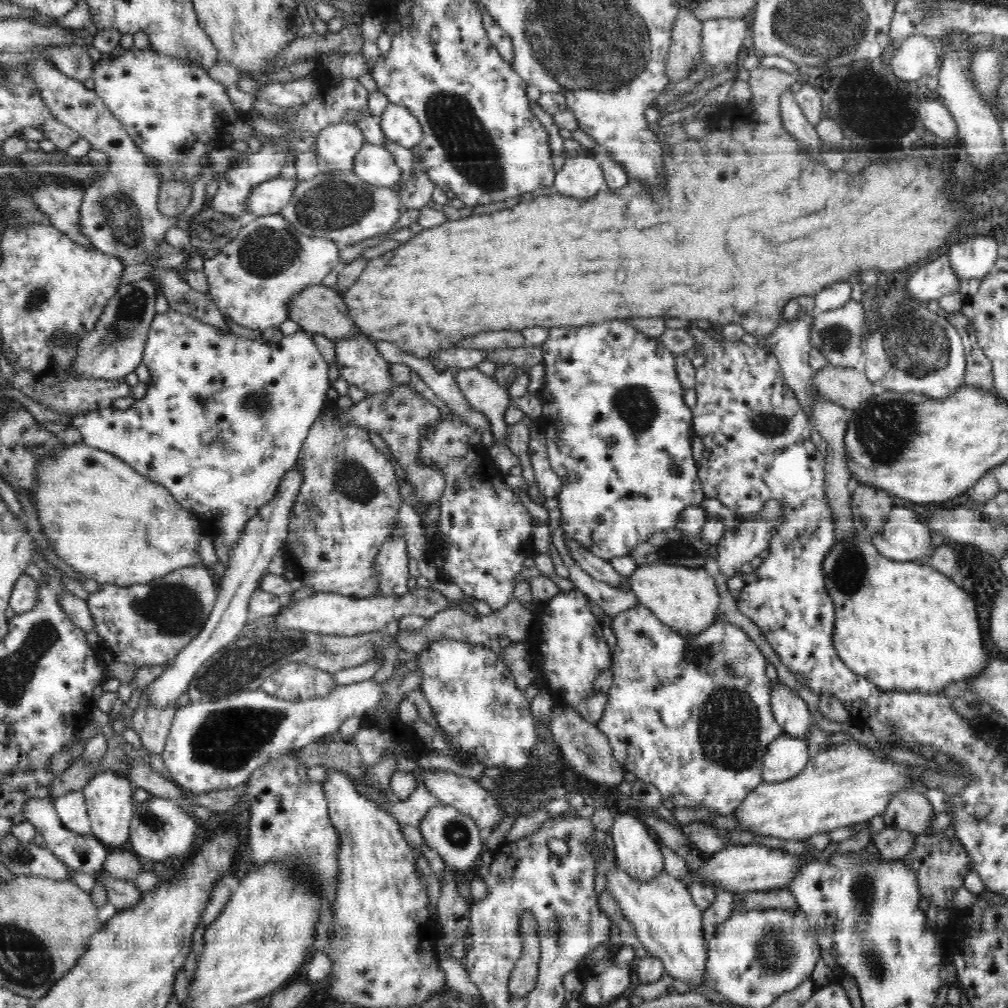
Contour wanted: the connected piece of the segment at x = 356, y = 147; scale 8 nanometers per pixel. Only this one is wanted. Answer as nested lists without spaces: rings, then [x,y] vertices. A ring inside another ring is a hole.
[[[350,123],[324,127],[315,141],[315,156],[321,168],[352,172],[354,158],[365,142],[363,132]]]

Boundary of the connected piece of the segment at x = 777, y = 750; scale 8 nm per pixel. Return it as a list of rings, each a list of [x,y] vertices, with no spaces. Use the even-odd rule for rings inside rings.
[[[782,734],[774,738],[761,759],[764,783],[787,781],[804,770],[811,758],[806,740]]]

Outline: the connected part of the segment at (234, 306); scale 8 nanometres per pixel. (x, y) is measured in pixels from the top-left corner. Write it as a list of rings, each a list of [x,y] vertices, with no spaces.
[[[281,213],[253,217],[243,222],[238,234],[213,258],[205,259],[203,271],[208,281],[208,296],[216,303],[224,317],[246,328],[278,327],[289,318],[288,307],[292,297],[310,285],[319,285],[334,269],[339,269],[340,246],[327,238],[300,234]]]

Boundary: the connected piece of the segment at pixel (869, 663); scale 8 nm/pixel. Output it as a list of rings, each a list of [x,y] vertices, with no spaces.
[[[854,534],[850,540],[839,540],[836,538],[832,550],[826,554],[826,558],[822,560],[822,570],[824,571],[824,579],[827,584],[827,592],[831,595],[834,609],[836,609],[836,622],[834,626],[834,636],[832,636],[834,648],[838,656],[844,661],[844,664],[853,670],[856,674],[866,677],[874,686],[884,691],[891,692],[927,692],[928,694],[943,694],[941,688],[946,688],[950,684],[958,684],[958,682],[968,682],[972,678],[976,678],[990,654],[984,645],[982,638],[982,627],[978,621],[978,613],[976,613],[976,602],[967,594],[967,592],[950,580],[940,571],[932,568],[928,563],[920,564],[917,561],[900,562],[886,558],[880,554],[871,540],[863,540],[858,534]]]

